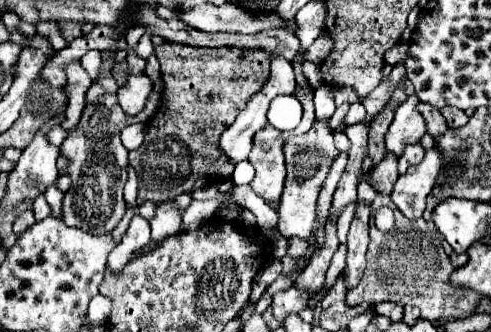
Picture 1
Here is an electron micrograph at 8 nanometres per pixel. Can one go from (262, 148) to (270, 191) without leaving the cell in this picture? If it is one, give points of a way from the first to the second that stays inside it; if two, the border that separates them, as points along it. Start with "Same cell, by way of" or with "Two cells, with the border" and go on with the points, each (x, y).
Same cell, by way of (263, 170)

